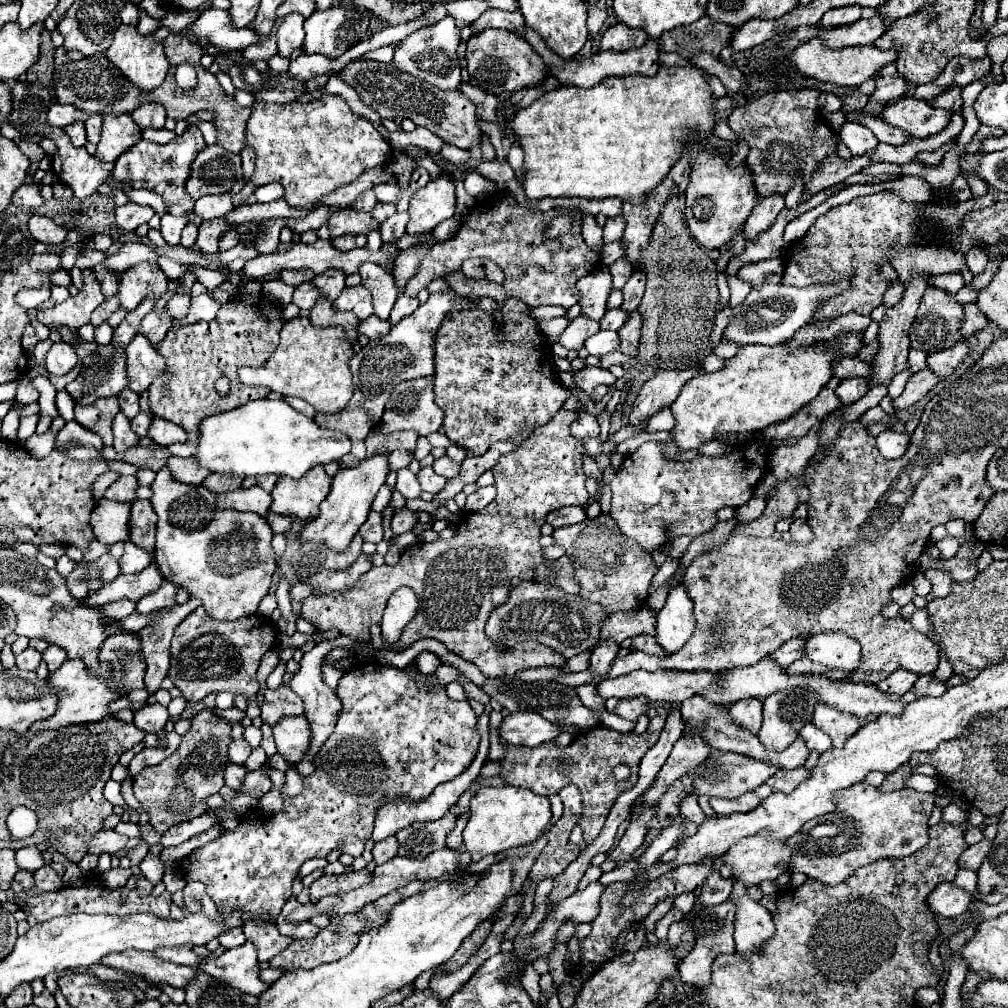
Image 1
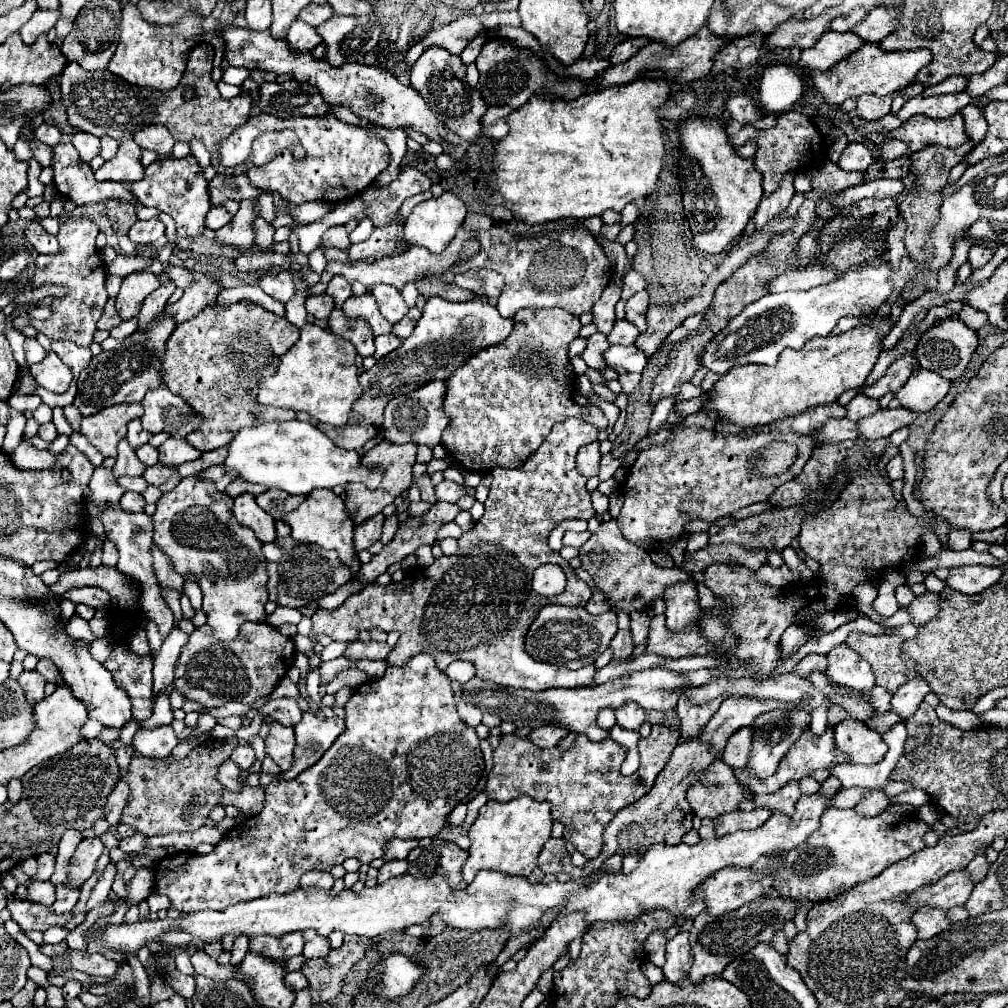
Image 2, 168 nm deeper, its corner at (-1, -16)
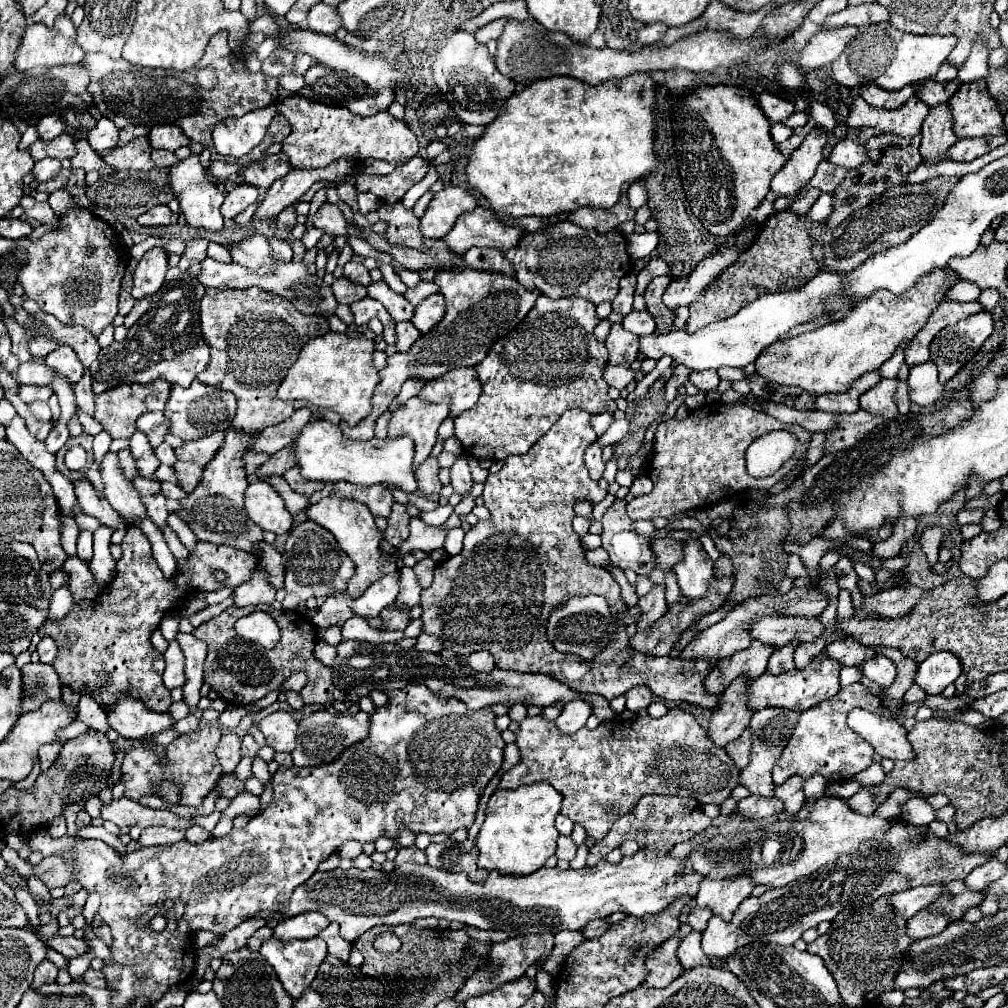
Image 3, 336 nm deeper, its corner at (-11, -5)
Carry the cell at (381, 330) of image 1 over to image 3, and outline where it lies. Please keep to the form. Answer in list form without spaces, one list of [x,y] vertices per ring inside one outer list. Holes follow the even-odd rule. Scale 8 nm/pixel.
[[[397,323],[397,349],[401,353],[409,351],[413,341],[419,339],[419,331],[413,327],[413,323]]]

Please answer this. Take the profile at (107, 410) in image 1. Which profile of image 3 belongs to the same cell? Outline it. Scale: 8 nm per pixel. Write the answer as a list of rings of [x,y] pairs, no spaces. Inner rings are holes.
[[[151,381],[149,385],[141,383],[123,383],[119,387],[107,389],[105,393],[97,395],[95,399],[95,419],[103,425],[107,433],[111,433],[113,439],[119,437],[131,437],[135,433],[135,421],[139,415],[147,411],[163,411],[165,403],[169,399],[169,381]]]

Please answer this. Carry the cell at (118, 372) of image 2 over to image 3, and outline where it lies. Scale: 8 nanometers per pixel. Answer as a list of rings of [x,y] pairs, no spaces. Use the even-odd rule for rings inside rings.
[[[175,267],[169,269],[163,287],[151,299],[151,309],[127,331],[123,341],[113,341],[107,349],[101,349],[91,363],[89,371],[95,395],[123,383],[149,383],[155,379],[189,387],[197,373],[205,371],[209,363],[209,347],[205,345],[199,327],[199,307],[205,291],[207,289],[197,281],[197,275]]]

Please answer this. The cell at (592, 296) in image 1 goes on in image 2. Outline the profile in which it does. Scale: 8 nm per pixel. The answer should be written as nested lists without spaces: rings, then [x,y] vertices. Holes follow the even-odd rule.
[[[615,278],[605,290],[603,296],[593,306],[593,324],[599,328],[599,332],[609,334],[615,322],[615,304],[621,298],[621,280]]]

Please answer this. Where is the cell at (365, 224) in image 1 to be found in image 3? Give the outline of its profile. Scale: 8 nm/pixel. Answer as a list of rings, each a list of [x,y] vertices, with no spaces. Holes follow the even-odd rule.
[[[323,203],[317,213],[313,215],[313,225],[323,229],[331,235],[347,235],[347,221],[343,219],[343,213],[333,203]]]

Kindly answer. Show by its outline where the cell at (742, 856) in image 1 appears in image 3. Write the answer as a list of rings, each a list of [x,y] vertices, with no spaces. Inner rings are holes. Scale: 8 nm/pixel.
[[[739,875],[735,879],[709,879],[705,877],[699,883],[697,893],[697,905],[711,909],[715,915],[719,915],[723,921],[731,921],[733,913],[741,905],[743,899],[747,899],[753,891],[755,883],[749,875]]]

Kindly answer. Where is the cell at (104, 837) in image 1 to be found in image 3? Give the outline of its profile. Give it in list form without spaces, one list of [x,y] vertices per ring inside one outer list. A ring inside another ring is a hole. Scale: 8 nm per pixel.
[[[47,857],[33,867],[33,875],[39,877],[49,889],[65,887],[67,883],[73,881],[73,867],[63,857]]]

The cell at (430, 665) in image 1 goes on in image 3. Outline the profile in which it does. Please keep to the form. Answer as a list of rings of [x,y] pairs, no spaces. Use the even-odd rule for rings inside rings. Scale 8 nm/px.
[[[478,651],[467,657],[467,665],[474,671],[490,672],[495,667],[494,658],[488,651]]]

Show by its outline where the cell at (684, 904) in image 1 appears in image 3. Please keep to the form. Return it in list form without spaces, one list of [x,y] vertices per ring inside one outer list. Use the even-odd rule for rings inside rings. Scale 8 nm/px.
[[[679,930],[663,943],[659,945],[647,959],[647,977],[645,985],[649,987],[667,987],[673,979],[677,979],[683,973],[683,965],[677,959],[677,948],[679,946]]]

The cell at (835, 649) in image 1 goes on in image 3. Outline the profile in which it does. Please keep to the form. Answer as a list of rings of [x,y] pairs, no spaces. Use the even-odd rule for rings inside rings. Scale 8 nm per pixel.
[[[879,655],[879,657],[873,657],[873,659],[863,663],[863,673],[865,673],[867,679],[879,683],[881,687],[889,687],[895,681],[897,669],[895,669],[893,661],[889,661],[887,657]]]

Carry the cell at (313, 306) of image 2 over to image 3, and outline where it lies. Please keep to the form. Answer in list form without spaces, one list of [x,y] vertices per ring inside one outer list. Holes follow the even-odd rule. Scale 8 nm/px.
[[[345,277],[335,279],[331,287],[333,287],[333,293],[335,293],[337,301],[343,303],[343,305],[351,305],[351,303],[361,301],[361,299],[367,297],[367,287],[357,285],[357,283],[351,283],[351,281],[345,279]]]

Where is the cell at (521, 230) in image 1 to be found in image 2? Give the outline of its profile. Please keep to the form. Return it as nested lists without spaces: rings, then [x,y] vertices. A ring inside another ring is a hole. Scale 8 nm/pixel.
[[[493,224],[489,230],[475,232],[481,244],[479,252],[467,260],[459,260],[435,278],[453,282],[457,274],[473,268],[497,270],[505,278],[505,288],[499,296],[499,312],[511,318],[521,308],[563,308],[573,316],[589,312],[599,300],[611,278],[611,264],[587,230],[561,230],[561,232],[529,232],[513,234],[503,224]]]

